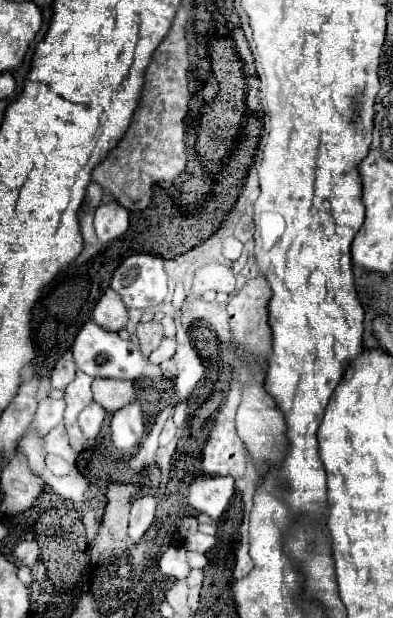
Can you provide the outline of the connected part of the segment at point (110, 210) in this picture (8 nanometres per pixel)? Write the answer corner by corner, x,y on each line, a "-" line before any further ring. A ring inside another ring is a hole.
118,202
102,204
94,214
94,228
100,242
112,242
114,238
122,236
128,230
130,214

